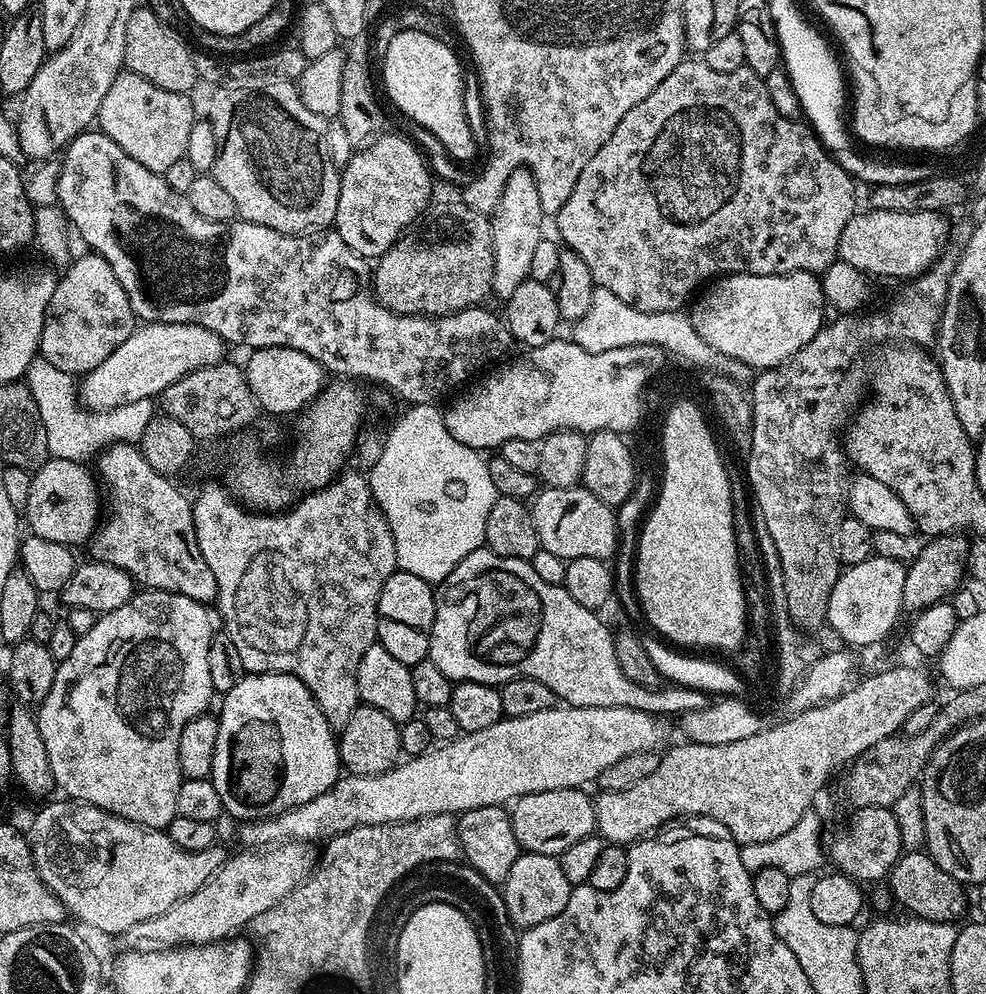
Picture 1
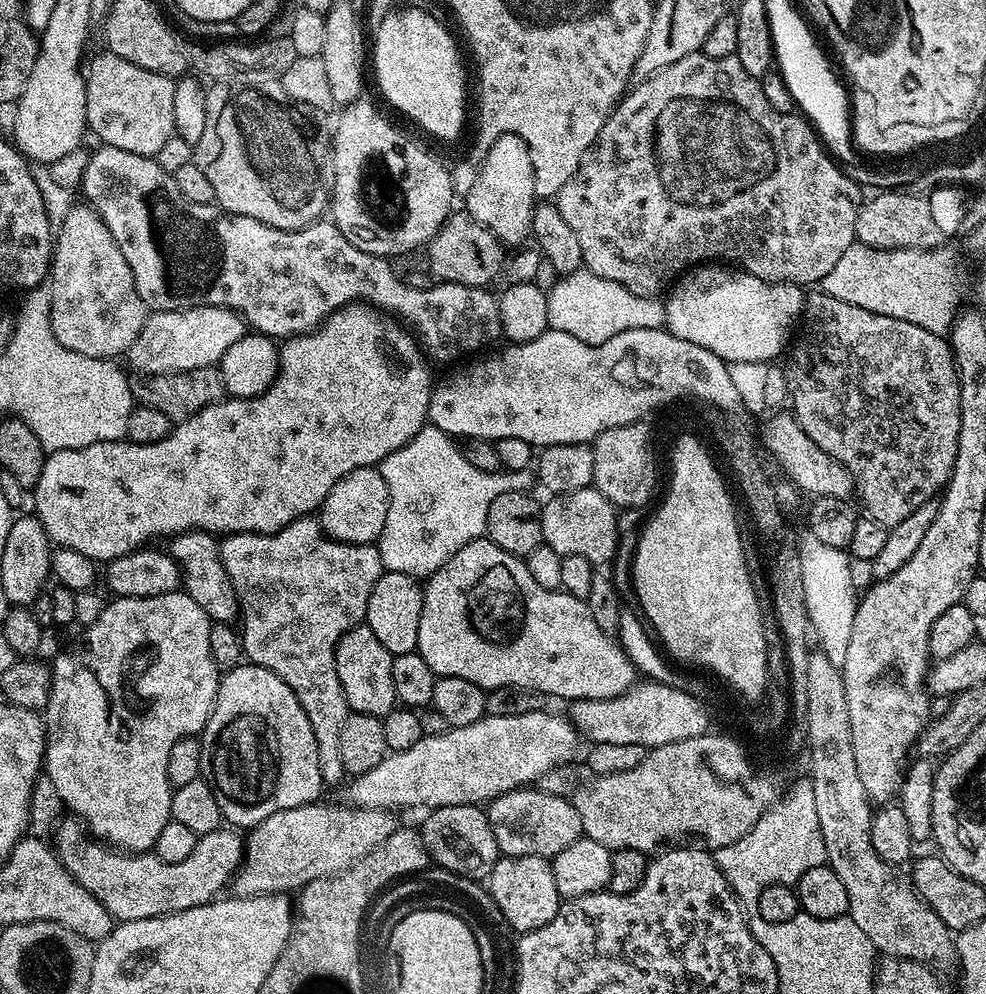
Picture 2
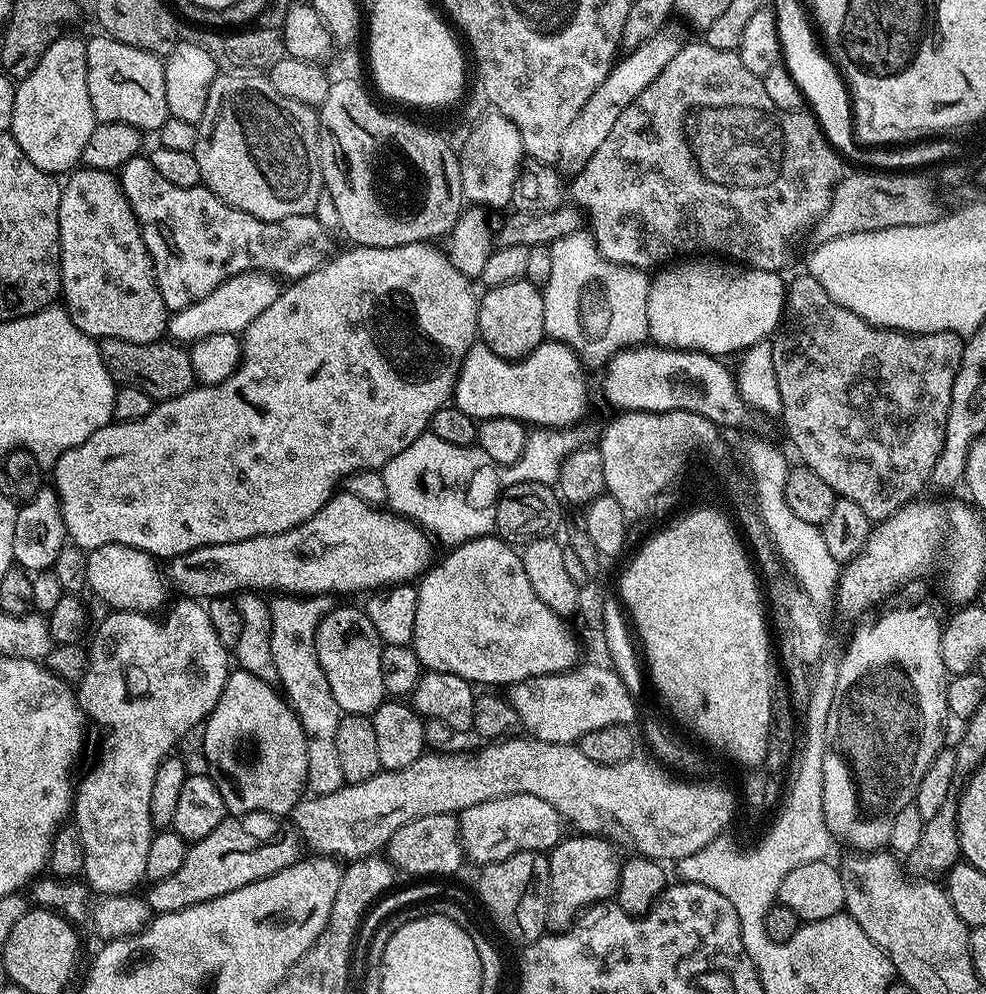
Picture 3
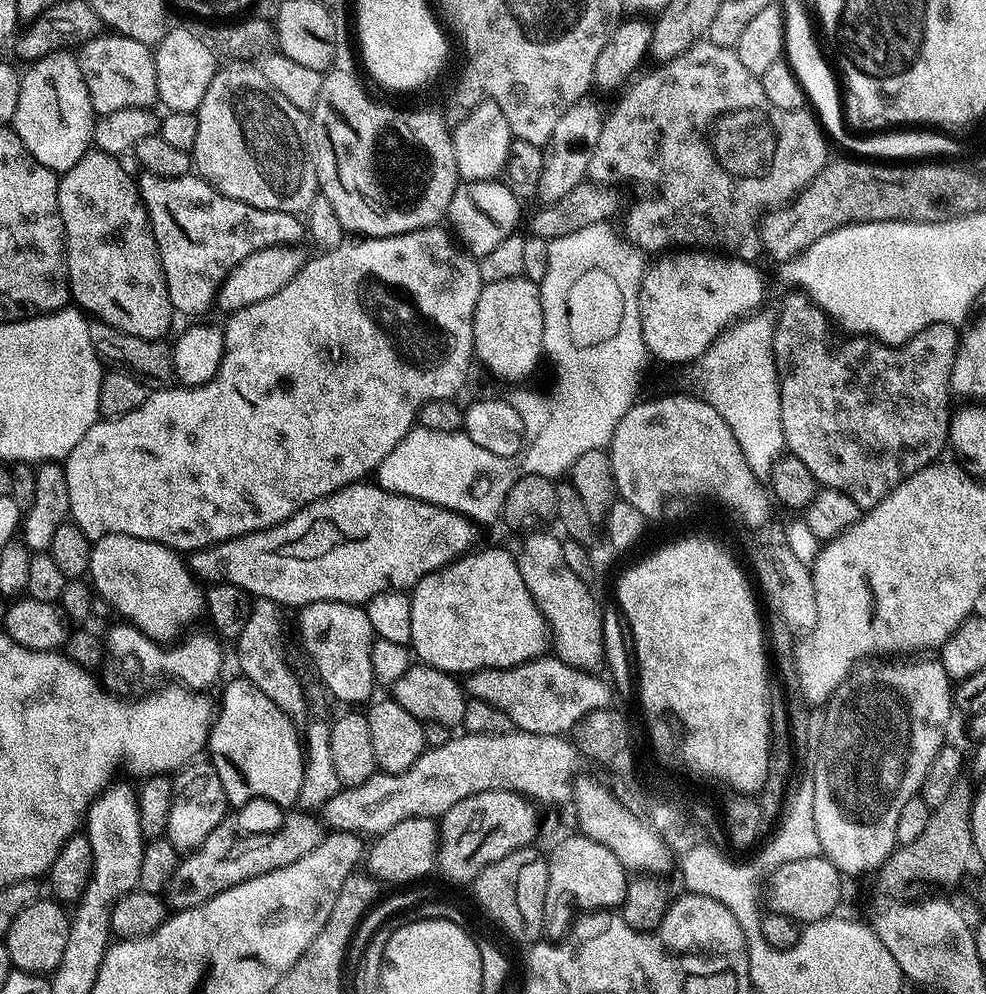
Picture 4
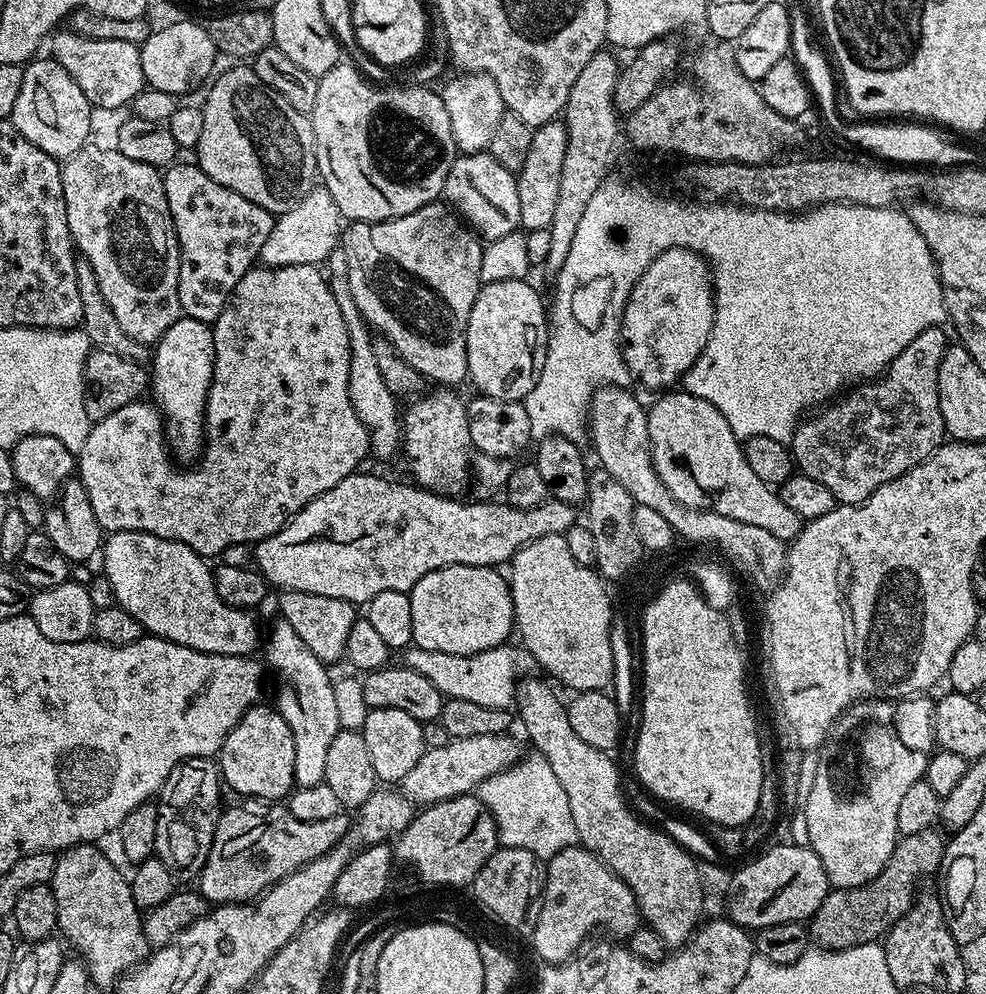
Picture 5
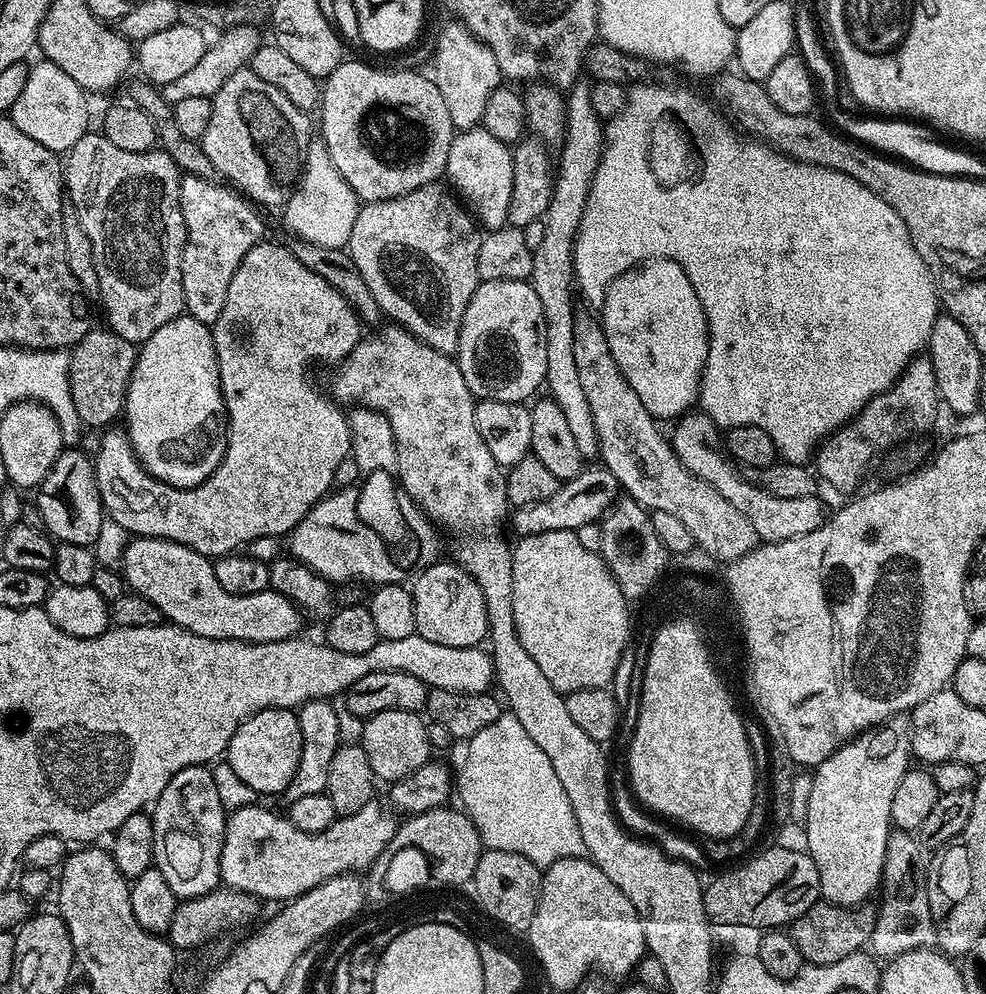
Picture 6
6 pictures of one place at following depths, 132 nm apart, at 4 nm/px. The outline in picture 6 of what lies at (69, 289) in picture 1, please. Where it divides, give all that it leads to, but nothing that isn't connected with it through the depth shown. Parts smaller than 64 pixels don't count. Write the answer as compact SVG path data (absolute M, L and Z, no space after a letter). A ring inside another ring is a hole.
M89 130L66 153L66 163L63 165L64 187L67 199L76 207L76 213L80 219L82 230L86 230L86 238L90 238L90 246L94 250L94 266L98 270L98 286L100 287L99 303L104 304L104 316L108 319L107 327L117 332L126 342L141 345L154 334L154 330L162 330L166 322L178 318L184 311L184 291L182 290L182 254L186 246L186 222L182 218L182 206L180 205L180 177L182 175L175 162L168 157L163 150L151 152L135 152L134 150L122 150L114 146L99 131Z

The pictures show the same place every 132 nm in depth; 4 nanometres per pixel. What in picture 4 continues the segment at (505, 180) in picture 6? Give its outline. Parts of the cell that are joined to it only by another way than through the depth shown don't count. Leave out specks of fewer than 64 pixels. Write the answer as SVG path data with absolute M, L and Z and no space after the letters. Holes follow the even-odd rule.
M499 179L465 180L457 184L454 198L450 198L446 220L447 223L452 223L451 231L455 239L473 257L479 258L490 254L490 250L497 248L507 236L517 231L516 223L520 220L520 208L520 199Z

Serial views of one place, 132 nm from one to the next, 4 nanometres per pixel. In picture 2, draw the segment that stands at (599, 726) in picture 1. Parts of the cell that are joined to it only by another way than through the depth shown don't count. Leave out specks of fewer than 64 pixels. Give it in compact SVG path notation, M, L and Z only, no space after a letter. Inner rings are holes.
M549 710L514 714L513 716L490 716L485 714L481 720L470 726L449 728L446 734L424 736L410 750L389 752L366 774L351 777L347 781L347 803L353 808L424 808L431 810L451 804L478 804L491 802L495 796L501 796L515 788L535 785L547 772L563 764L571 764L577 759L581 733L572 725L567 715L555 716Z

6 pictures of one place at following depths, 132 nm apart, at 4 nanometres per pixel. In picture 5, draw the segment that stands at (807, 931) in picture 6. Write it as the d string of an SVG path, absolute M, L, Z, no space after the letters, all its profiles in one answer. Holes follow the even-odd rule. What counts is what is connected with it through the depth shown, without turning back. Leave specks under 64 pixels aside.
M935 827L918 834L903 837L888 864L870 882L857 888L838 888L829 891L828 897L807 921L811 943L830 952L846 950L863 944L875 944L914 907L917 899L916 883L924 875L932 876L941 871L944 862L946 836Z

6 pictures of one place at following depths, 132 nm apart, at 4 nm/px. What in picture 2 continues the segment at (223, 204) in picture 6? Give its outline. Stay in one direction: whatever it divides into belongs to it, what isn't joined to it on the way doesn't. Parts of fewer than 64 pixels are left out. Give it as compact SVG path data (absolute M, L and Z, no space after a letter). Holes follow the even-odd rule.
M100 146L97 149L96 153L93 151L88 157L86 174L82 181L83 199L91 204L93 210L102 218L102 222L106 222L110 234L114 234L114 242L118 246L118 250L122 250L122 258L126 258L126 262L130 266L130 274L134 274L136 292L142 298L144 305L152 312L169 312L170 310L182 310L183 308L193 308L194 306L222 306L240 313L245 321L252 323L253 320L256 324L264 324L264 328L262 328L263 335L273 338L287 338L289 336L303 336L305 332L314 331L339 308L346 308L355 305L357 302L368 302L364 300L372 300L371 307L373 309L385 314L395 314L399 317L405 325L410 326L416 340L422 345L423 351L433 361L435 361L434 359L441 360L444 364L450 363L451 360L460 360L463 356L469 355L468 357L471 357L476 354L471 354L471 352L476 352L479 348L484 347L484 349L487 349L492 346L487 346L487 344L494 343L498 338L501 339L500 302L495 295L491 296L488 293L489 289L487 287L479 288L478 286L450 284L447 282L432 282L429 288L415 288L412 284L403 284L400 281L399 274L392 269L393 261L391 259L375 256L374 254L366 254L366 250L358 250L358 246L354 246L354 242L347 240L337 230L336 225L331 222L317 222L294 230L282 230L274 226L266 226L254 218L246 218L245 216L225 212L223 208L216 204L199 204L182 198L173 173L162 170L162 166L158 166L158 162L153 157L130 154L126 150L118 150L107 146Z

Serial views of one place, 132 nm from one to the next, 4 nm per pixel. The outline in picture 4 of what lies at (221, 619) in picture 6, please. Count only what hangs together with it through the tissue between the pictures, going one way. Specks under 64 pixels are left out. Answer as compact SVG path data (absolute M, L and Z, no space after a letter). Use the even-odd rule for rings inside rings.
M110 534L95 541L92 546L92 557L88 563L88 572L92 576L95 595L101 596L118 617L125 616L131 627L140 629L145 636L149 636L161 646L171 645L179 641L189 631L188 627L196 619L205 615L204 593L185 557L174 548L159 544L153 540L134 538L130 534Z

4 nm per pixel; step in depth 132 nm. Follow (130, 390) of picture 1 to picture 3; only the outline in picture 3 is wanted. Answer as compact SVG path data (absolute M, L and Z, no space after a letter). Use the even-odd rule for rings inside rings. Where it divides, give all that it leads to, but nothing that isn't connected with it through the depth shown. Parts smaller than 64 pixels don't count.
M250 271L232 276L210 294L206 294L206 298L172 312L168 318L167 335L173 341L188 346L210 334L243 333L244 329L250 326L250 322L254 322L254 318L262 314L262 310L268 309L280 297L281 287L277 287L275 283L277 284L275 279L262 272Z

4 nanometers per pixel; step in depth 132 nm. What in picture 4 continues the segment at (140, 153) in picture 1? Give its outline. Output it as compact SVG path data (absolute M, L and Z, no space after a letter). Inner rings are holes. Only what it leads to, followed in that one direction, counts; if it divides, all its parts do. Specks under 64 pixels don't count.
M102 34L93 40L79 45L78 59L82 78L86 82L86 90L90 94L93 113L97 117L110 114L114 110L127 108L152 108L157 103L156 95L156 58L153 49L142 42L134 42L134 38Z

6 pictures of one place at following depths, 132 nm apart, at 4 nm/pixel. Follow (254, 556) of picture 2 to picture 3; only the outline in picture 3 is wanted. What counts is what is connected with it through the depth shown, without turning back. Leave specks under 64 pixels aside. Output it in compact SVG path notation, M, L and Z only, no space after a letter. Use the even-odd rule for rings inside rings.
M280 594L277 597L276 601L271 601L268 610L272 619L270 650L279 687L296 711L306 734L307 791L317 796L334 794L334 790L345 785L338 758L338 722L342 713L338 702L334 702L330 682L326 682L326 674L316 653L316 628L325 614L332 611L333 597L328 594Z

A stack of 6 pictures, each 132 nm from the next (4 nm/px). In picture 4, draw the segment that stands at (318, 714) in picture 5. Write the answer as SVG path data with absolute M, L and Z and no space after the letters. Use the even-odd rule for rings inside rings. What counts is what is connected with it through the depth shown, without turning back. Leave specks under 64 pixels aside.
M253 599L250 618L246 621L246 627L242 634L236 637L234 647L236 647L236 660L240 663L243 679L249 680L278 710L282 710L294 722L308 712L308 700L304 697L304 688L300 685L300 680L296 677L294 669L288 665L288 656L284 653L284 620L280 617L281 605L272 600Z

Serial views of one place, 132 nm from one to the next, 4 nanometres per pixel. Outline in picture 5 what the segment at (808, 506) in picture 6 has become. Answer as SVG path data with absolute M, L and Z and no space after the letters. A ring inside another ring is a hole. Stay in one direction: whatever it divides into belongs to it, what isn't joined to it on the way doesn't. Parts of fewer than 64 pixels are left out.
M687 390L676 391L661 395L664 397L647 409L652 465L666 490L670 490L678 503L691 505L692 491L697 488L708 496L711 511L738 522L750 522L750 526L759 526L779 540L795 540L802 527L800 516L782 502L775 487L762 482L762 478L757 478L754 470L746 466L741 441L734 430L730 430L726 418L722 418L710 402Z

